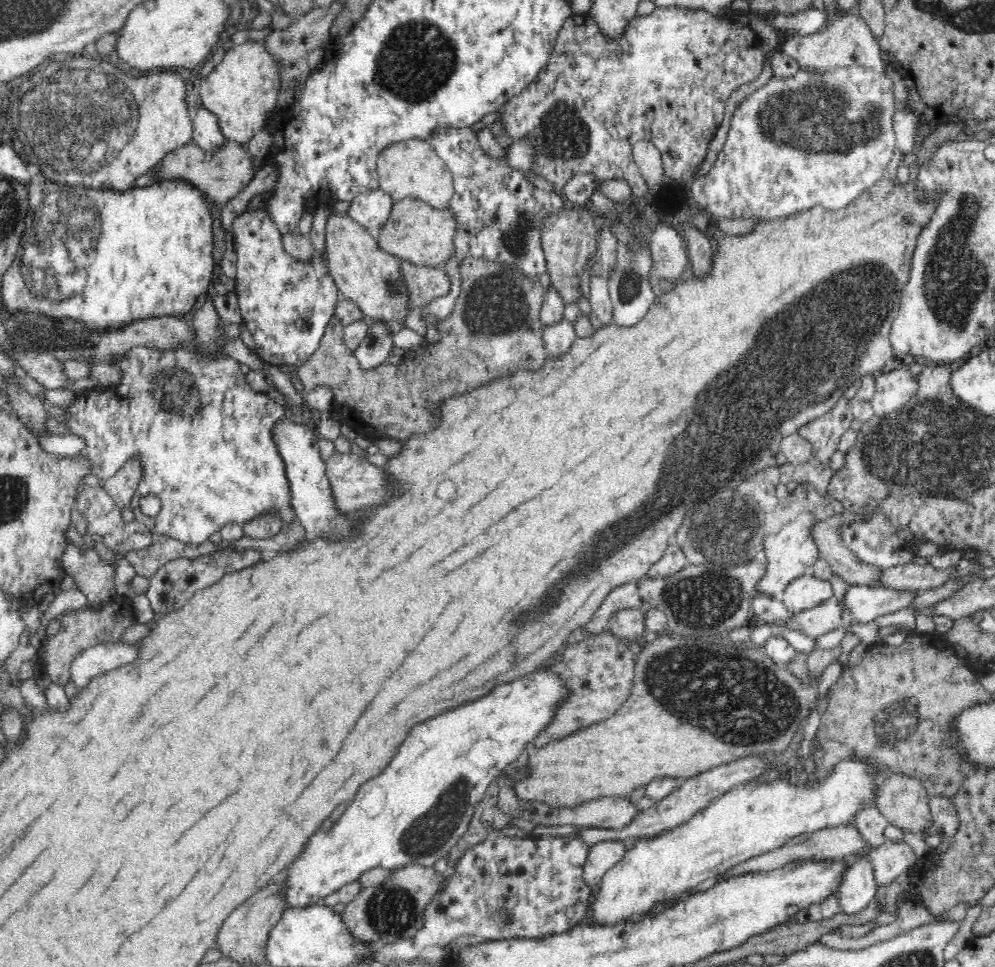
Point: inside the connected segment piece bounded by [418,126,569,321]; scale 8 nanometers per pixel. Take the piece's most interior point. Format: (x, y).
(499, 215)

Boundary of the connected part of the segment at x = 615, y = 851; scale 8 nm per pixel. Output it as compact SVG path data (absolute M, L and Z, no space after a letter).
M604 841L591 845L589 858L582 872L586 883L599 885L602 876L623 859L626 851L622 841Z

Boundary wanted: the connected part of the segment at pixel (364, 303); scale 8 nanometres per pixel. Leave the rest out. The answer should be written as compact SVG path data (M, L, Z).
M332 214L326 224L325 252L330 276L344 298L352 301L369 322L382 321L393 328L402 327L410 308L407 306L407 288L399 266L398 256L388 255L375 246L375 237L349 214Z

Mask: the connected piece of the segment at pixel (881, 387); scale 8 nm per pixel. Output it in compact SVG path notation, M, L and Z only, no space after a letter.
M896 369L888 373L877 373L875 376L875 396L871 401L874 416L900 411L910 402L918 390L915 372Z

